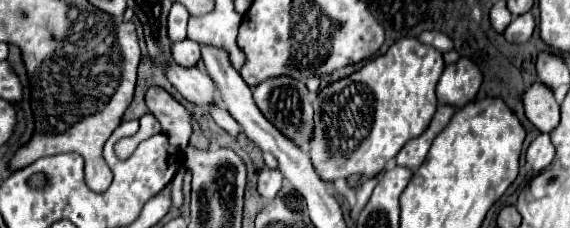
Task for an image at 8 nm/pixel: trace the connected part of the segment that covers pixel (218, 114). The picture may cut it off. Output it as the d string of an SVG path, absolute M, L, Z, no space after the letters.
M216 105L216 109L210 109L210 113L212 113L214 121L216 121L228 135L238 137L238 133L240 133L240 125L236 125L236 119L234 119L222 105Z

